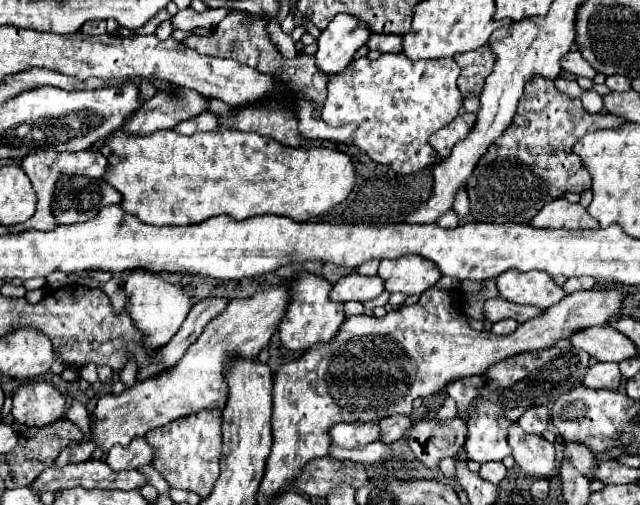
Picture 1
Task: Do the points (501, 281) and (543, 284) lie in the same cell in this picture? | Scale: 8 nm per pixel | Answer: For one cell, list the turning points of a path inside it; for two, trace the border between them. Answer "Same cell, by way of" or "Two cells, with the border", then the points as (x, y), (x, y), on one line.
Same cell, by way of (522, 284)

